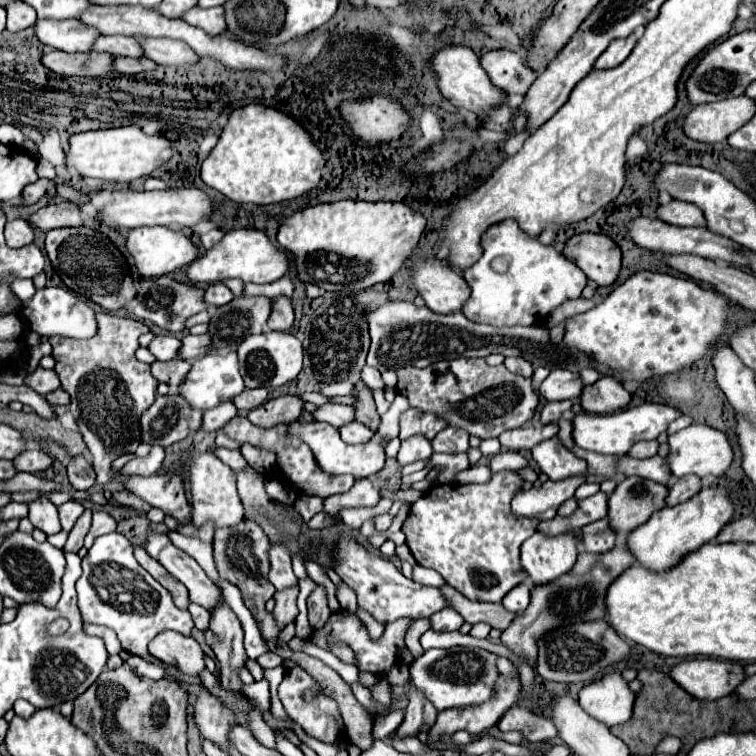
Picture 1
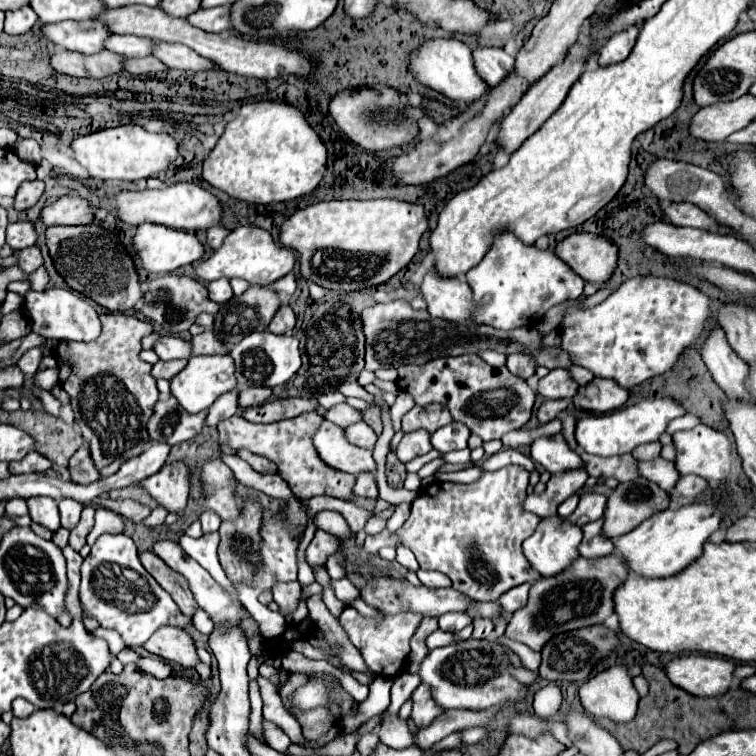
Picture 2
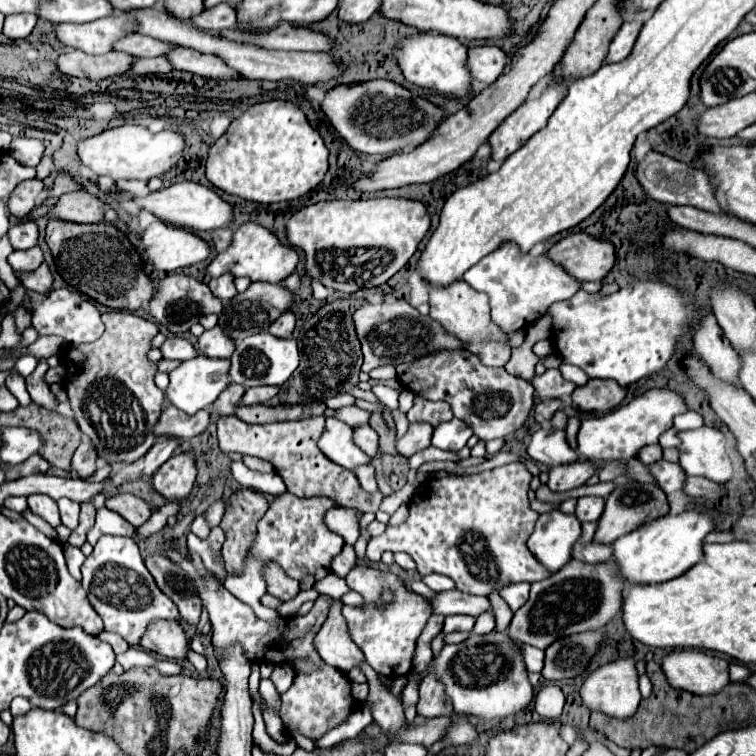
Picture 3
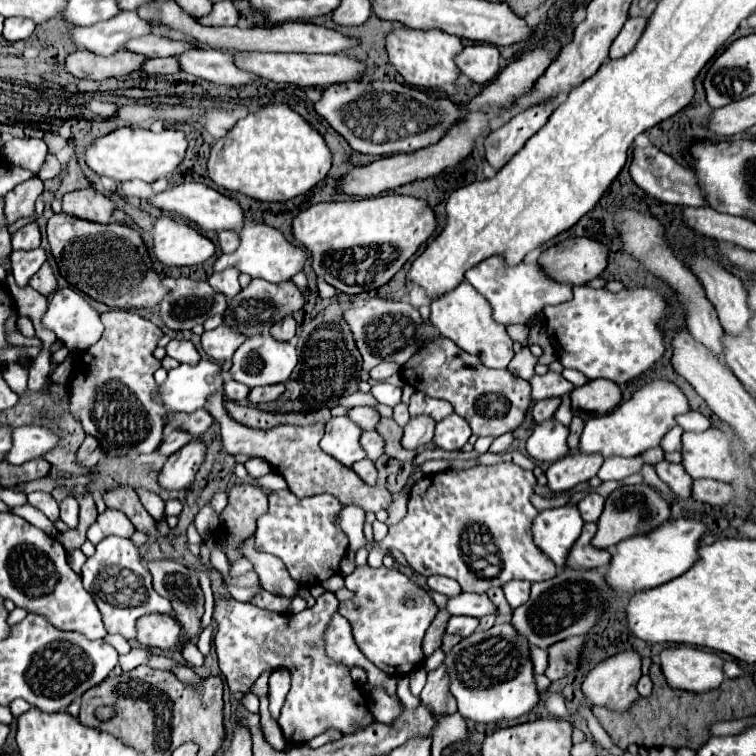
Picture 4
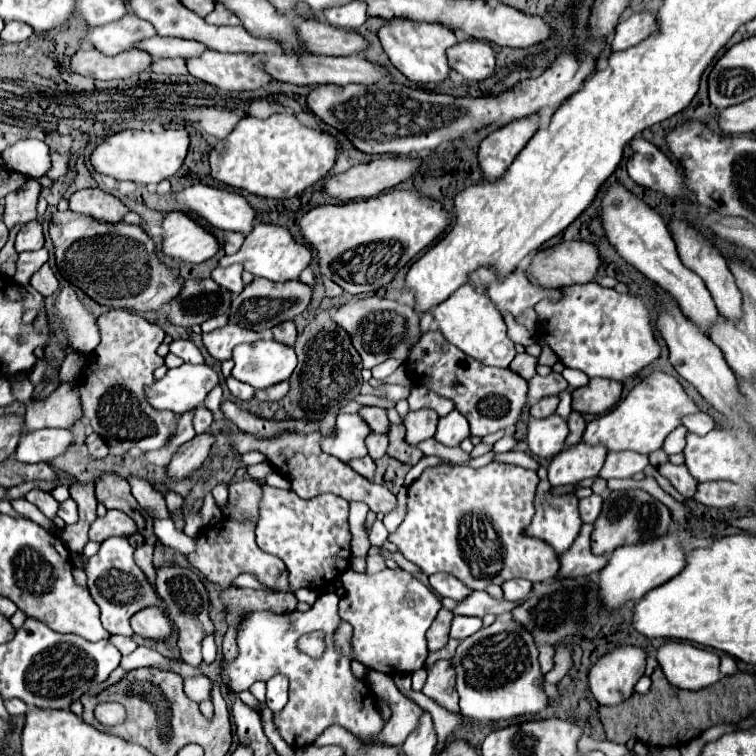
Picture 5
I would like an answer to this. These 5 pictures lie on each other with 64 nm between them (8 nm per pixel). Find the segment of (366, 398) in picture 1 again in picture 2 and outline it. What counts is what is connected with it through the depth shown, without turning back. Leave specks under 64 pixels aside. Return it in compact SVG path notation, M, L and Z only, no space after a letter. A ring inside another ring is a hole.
M370 406L368 410L362 412L364 414L364 422L368 426L372 426L372 430L376 434L382 434L382 420L380 420L380 408L378 406Z

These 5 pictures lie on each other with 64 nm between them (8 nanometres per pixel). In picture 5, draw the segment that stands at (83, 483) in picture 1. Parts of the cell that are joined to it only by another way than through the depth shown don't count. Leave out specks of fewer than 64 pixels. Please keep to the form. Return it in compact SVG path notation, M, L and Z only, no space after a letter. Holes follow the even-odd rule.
M94 432L88 436L84 450L92 456L92 458L104 458L108 456L108 444L104 444L102 436L96 436Z

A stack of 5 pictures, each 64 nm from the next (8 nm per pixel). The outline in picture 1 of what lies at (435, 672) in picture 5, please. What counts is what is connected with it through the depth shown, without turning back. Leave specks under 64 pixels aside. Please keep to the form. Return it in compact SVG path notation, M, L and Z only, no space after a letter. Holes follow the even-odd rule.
M412 688L408 694L408 700L410 700L410 704L406 708L406 718L400 724L400 728L396 730L398 738L416 736L418 732L422 732L422 728L430 730L436 722L438 710L432 706L430 700L424 700L424 692L420 692L418 688Z

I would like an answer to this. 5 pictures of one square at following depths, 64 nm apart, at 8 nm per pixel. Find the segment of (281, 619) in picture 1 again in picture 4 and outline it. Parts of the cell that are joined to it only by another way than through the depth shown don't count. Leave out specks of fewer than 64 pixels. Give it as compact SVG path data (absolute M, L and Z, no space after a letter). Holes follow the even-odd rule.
M254 538L244 540L240 550L242 550L242 556L252 562L254 572L260 576L260 586L264 590L278 594L278 596L290 596L290 598L296 594L298 584L290 578L280 558L254 550Z

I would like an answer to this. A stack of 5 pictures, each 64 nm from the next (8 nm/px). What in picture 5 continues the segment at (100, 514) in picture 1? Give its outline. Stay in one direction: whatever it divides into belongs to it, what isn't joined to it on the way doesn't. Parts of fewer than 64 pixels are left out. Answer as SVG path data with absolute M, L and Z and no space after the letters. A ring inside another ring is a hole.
M108 510L104 518L96 518L90 526L90 540L102 542L110 536L130 537L137 532L136 522L122 510Z

